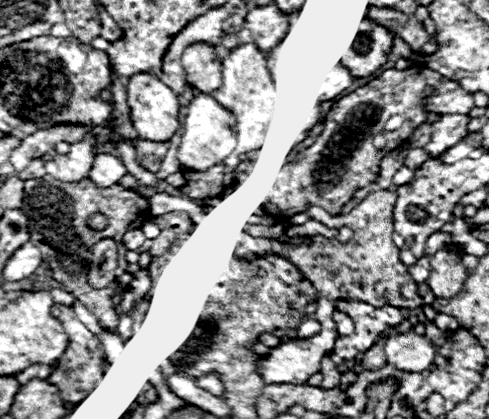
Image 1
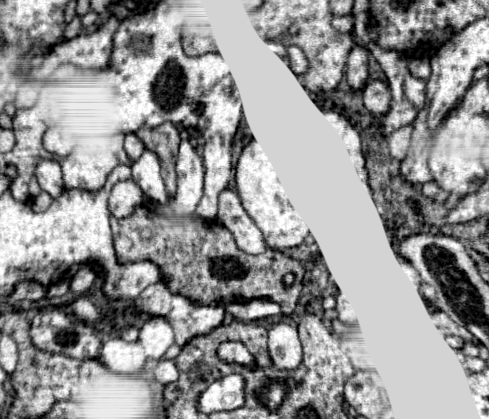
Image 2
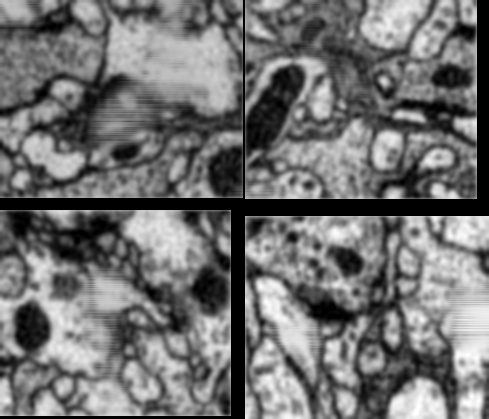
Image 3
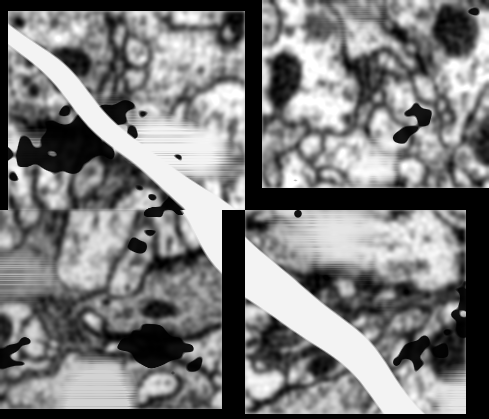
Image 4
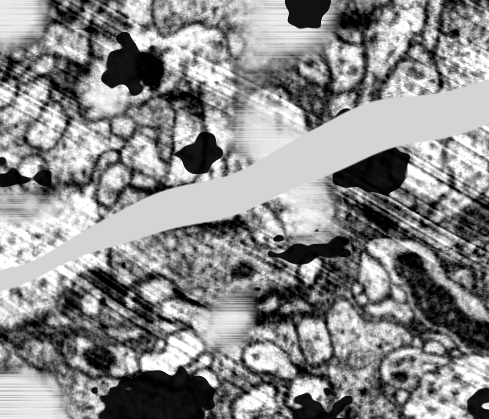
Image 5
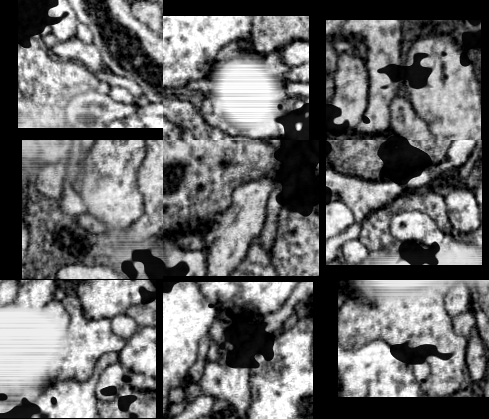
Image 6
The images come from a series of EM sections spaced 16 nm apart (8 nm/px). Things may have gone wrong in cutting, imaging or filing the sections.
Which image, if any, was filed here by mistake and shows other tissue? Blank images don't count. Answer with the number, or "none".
1

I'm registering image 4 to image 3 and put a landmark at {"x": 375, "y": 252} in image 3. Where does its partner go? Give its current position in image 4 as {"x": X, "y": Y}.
{"x": 101, "y": 48}

